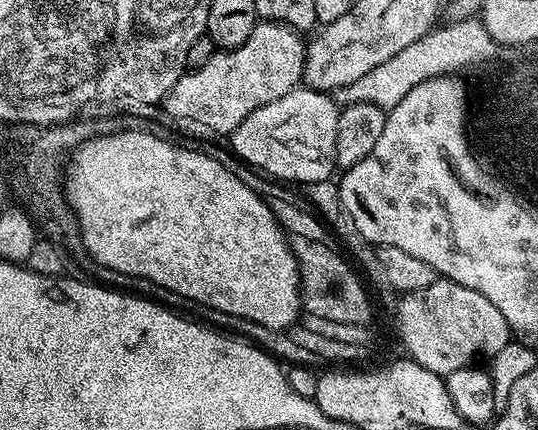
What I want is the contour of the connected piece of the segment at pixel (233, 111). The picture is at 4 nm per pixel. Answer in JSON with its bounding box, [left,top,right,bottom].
[162,22,306,137]

